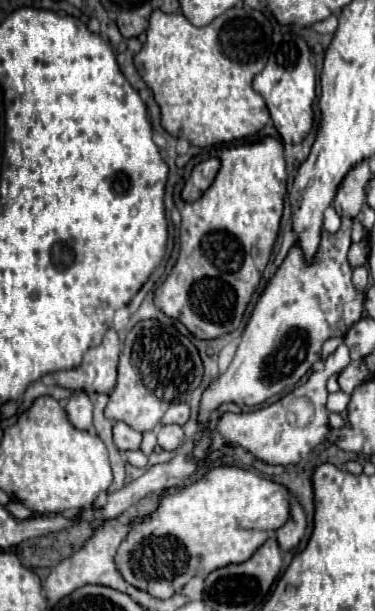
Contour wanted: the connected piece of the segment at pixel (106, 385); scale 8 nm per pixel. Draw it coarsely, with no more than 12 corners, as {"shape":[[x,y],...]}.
{"shape":[[118,334],[88,348],[78,368],[54,372],[68,390],[110,394],[116,386]]}

